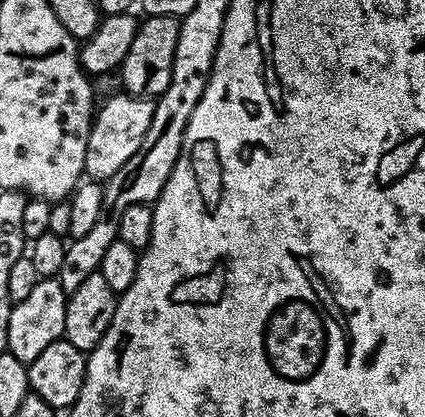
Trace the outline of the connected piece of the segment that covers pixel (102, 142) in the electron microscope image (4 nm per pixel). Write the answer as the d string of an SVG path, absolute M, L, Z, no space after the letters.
M117 92L106 103L97 107L94 123L90 125L88 136L88 152L84 156L86 165L85 177L90 180L111 178L120 167L140 148L140 140L148 132L148 124L152 124L154 102L149 98L137 98L125 92Z

